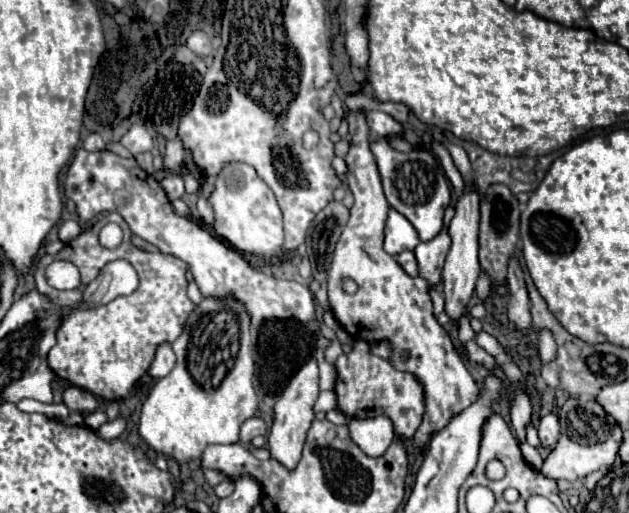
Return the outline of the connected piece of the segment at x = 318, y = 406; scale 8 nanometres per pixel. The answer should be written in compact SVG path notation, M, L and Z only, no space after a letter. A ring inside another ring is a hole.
M321 392L319 398L317 398L317 402L315 402L315 406L313 406L313 412L315 414L317 412L329 412L329 410L335 408L335 404L337 404L337 400L335 400L333 392Z

